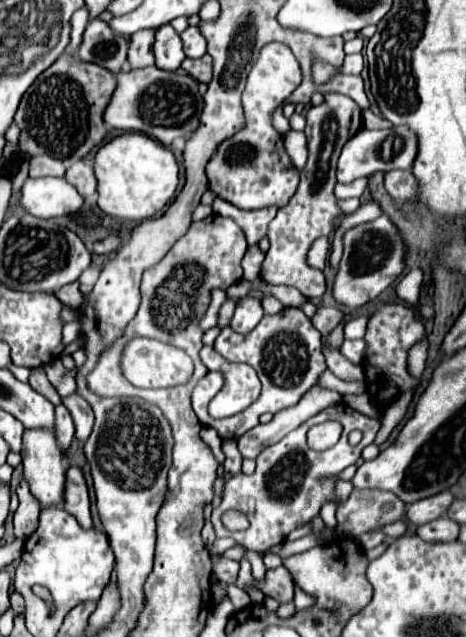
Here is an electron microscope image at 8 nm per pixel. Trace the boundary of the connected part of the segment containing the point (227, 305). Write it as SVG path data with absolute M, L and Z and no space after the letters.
M227 299L219 311L219 327L225 327L229 321L231 321L231 315L233 315L233 309L235 305L239 303L239 299Z

